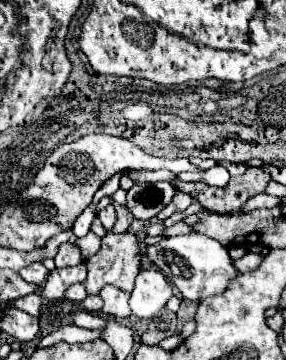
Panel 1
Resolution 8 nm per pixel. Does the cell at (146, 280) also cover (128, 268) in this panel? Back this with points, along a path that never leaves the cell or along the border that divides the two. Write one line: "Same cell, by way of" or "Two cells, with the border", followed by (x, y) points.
Two cells, with the border (131, 293), (133, 287), (135, 286), (136, 276), (140, 273), (141, 269)

